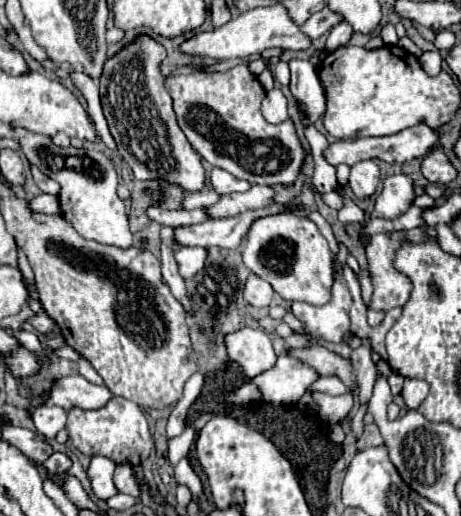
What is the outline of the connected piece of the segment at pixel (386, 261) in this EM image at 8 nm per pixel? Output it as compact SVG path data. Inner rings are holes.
M416 228L410 232L384 232L370 238L366 246L368 256L368 268L374 280L374 294L370 308L388 312L390 308L404 306L404 302L410 298L412 282L404 274L400 274L392 266L392 254L396 254L396 242L400 242L400 234L408 234L408 238L424 238L424 230Z

